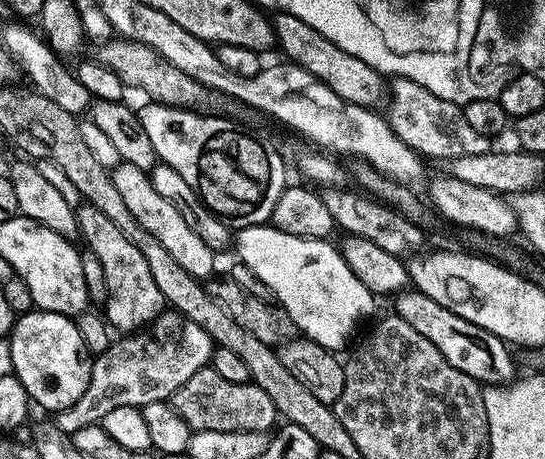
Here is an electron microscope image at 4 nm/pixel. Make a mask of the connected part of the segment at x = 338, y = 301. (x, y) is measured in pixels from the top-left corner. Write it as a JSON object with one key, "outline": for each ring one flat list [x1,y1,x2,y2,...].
{"outline":[[267,223,245,225,238,232,233,237,233,249,239,252,238,260,247,265,249,271,253,271,257,279,261,279,261,283,269,283,276,302,282,305,306,340,315,341,326,349,339,351,350,339,351,332,358,327,359,320,374,311,376,294,371,293,369,287,365,287,361,279,357,279,357,275,353,275,342,252,336,246,334,249,330,240,289,235]]}

